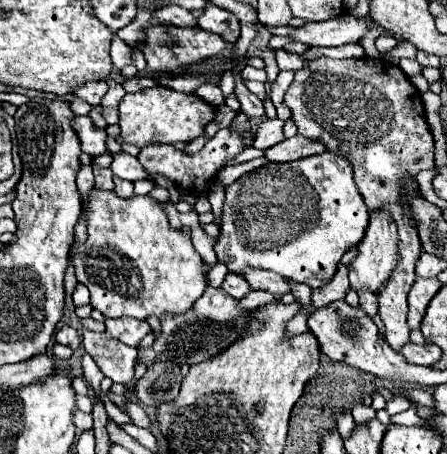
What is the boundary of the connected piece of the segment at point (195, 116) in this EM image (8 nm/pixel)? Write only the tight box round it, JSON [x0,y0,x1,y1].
[120,87,214,147]

